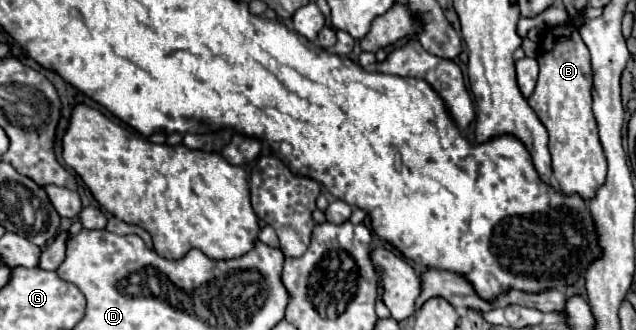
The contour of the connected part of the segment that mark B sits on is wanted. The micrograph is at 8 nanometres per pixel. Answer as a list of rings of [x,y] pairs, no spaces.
[[[555,26],[555,28],[547,28],[543,32],[543,40],[541,40],[541,54],[537,56],[539,60],[539,80],[537,80],[537,88],[533,92],[533,96],[529,98],[531,108],[537,112],[539,120],[543,122],[543,126],[549,132],[549,152],[553,156],[553,176],[559,184],[559,188],[563,190],[563,194],[567,196],[581,196],[585,202],[591,200],[591,196],[595,196],[595,188],[603,186],[603,180],[607,178],[607,160],[599,142],[599,134],[597,134],[597,120],[593,116],[591,110],[591,86],[593,86],[593,78],[591,78],[591,62],[589,62],[589,50],[583,44],[579,30],[575,26]]]

